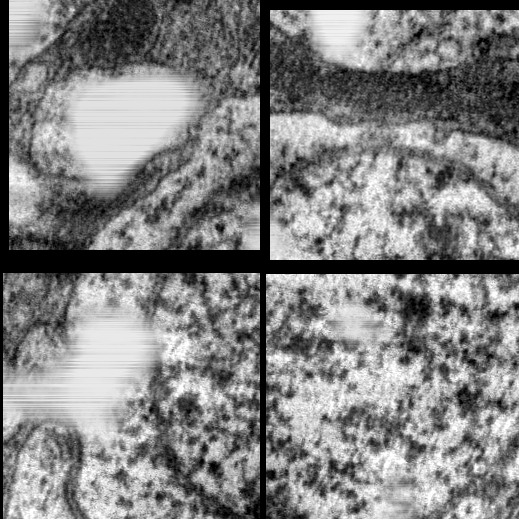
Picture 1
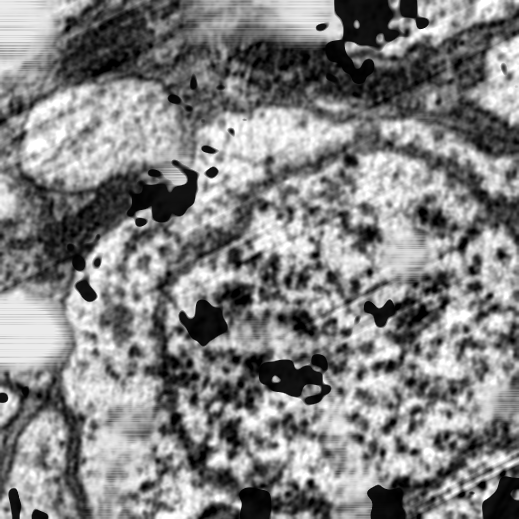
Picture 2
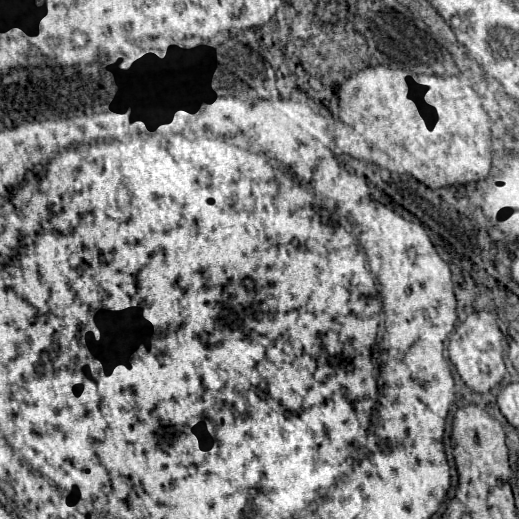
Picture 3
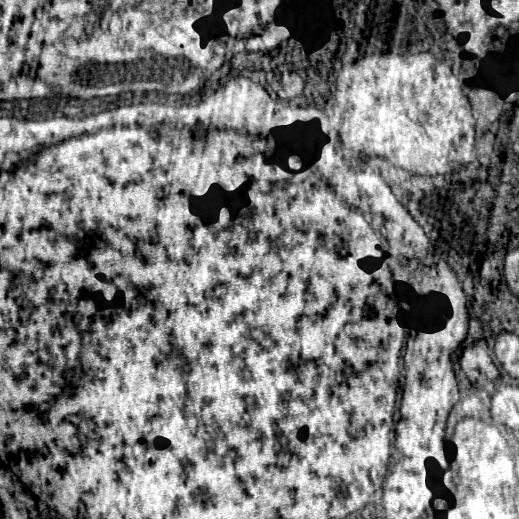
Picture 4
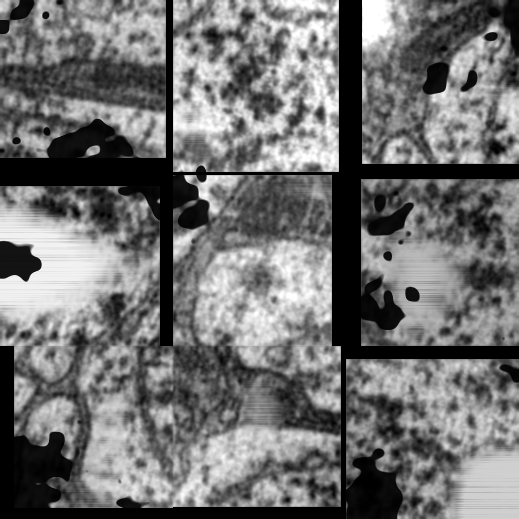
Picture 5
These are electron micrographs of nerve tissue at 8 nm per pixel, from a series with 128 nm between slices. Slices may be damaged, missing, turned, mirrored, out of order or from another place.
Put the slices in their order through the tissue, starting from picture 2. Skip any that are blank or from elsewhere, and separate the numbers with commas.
2, 1, 3, 5, 4

